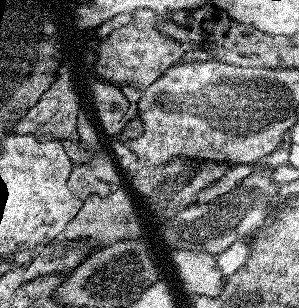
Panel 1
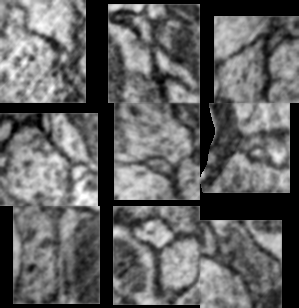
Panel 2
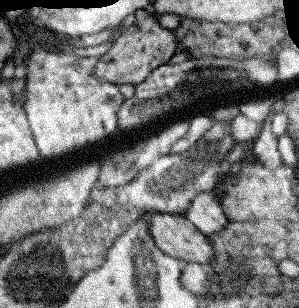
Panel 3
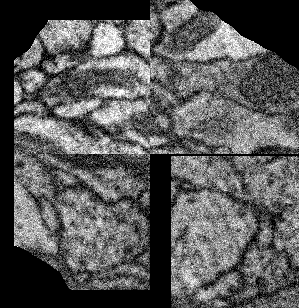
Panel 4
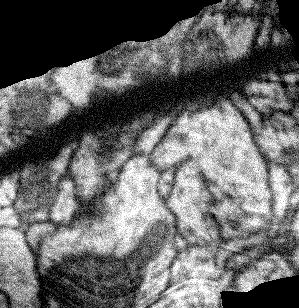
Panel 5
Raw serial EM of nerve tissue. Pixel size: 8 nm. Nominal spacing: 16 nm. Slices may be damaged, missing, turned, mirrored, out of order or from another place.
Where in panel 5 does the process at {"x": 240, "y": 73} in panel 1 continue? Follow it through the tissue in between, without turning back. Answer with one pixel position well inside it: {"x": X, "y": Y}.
{"x": 126, "y": 264}

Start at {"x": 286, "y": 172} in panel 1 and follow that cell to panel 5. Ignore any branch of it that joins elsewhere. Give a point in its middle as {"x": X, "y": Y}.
{"x": 6, "y": 216}

